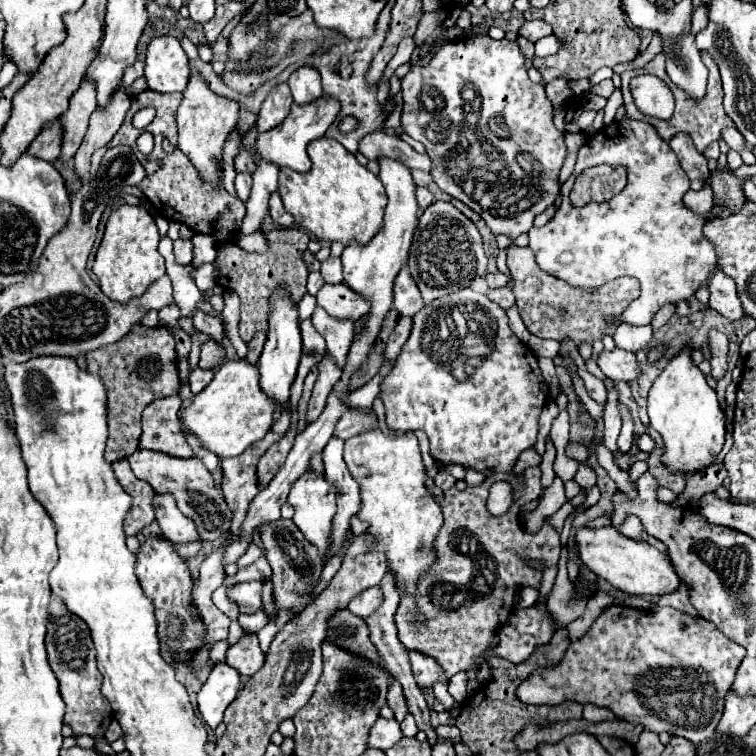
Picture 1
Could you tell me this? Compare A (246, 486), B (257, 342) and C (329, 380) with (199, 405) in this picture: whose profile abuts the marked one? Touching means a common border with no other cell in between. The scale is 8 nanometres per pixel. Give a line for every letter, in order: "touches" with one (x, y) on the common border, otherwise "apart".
A: touches (247, 448)
B: touches (250, 361)
C: apart

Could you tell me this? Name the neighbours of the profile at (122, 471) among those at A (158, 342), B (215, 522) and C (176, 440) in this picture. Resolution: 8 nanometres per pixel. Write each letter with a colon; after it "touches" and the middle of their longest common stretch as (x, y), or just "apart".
A: touches (119, 459)
B: touches (140, 479)
C: apart

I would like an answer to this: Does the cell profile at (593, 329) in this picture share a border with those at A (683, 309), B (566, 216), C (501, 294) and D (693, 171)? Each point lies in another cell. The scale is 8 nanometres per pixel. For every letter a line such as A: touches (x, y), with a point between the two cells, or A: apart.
A: apart
B: touches (588, 288)
C: touches (514, 295)
D: apart

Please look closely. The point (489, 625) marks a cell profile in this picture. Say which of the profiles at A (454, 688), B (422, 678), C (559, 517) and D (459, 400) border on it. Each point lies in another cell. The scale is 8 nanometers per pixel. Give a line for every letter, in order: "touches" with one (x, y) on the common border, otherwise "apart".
A: touches (457, 672)
B: touches (432, 658)
C: touches (552, 526)
D: touches (502, 471)

